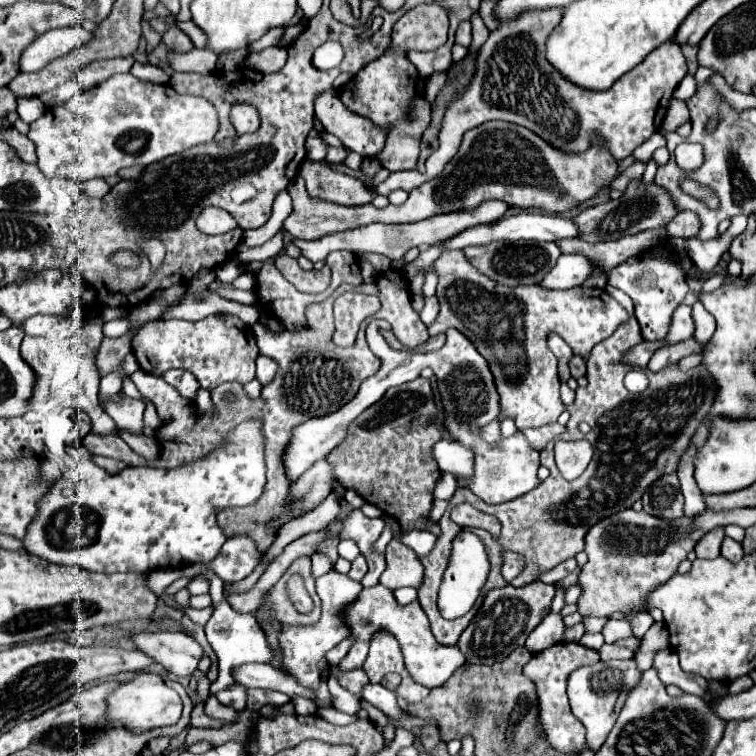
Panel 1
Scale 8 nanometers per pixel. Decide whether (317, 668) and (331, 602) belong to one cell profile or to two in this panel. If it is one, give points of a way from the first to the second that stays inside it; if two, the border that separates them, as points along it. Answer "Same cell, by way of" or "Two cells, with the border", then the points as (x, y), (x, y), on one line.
Same cell, by way of (326, 636)

